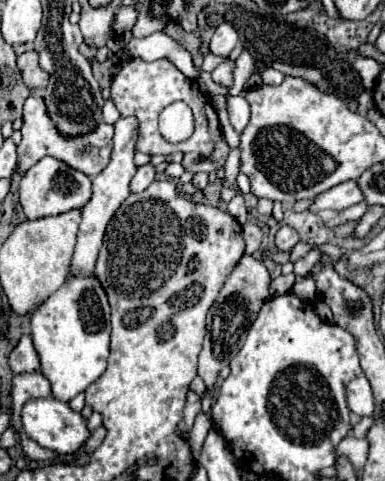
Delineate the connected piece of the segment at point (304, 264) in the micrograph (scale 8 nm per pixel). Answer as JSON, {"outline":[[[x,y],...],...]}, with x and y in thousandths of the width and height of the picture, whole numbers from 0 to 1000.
{"outline":[[[805,520],[790,536],[779,536],[774,545],[764,545],[764,570],[769,574],[805,570],[805,561],[816,557],[821,545],[831,545],[831,536],[836,536],[836,524],[831,520]]]}

